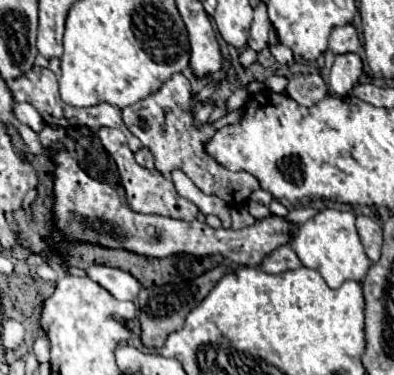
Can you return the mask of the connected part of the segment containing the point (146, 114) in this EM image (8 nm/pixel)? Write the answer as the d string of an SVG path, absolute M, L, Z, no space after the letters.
M173 74L171 80L167 80L157 94L123 108L123 122L131 130L131 134L135 134L141 144L151 150L157 170L161 170L163 174L183 170L201 192L219 196L229 206L245 206L251 192L259 190L259 180L247 172L229 172L203 152L205 142L209 140L209 136L213 136L213 132L217 132L217 128L239 122L243 108L231 110L213 124L195 124L191 102L193 94L189 80L183 74Z

